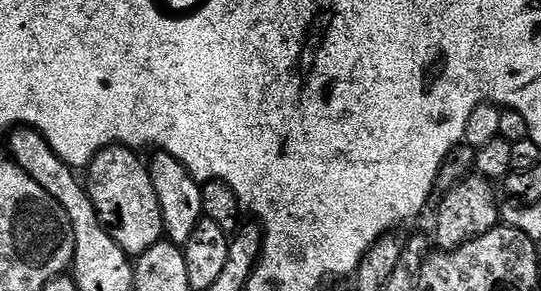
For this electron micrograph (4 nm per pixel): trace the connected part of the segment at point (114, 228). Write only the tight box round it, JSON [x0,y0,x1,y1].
[86,145,164,257]

